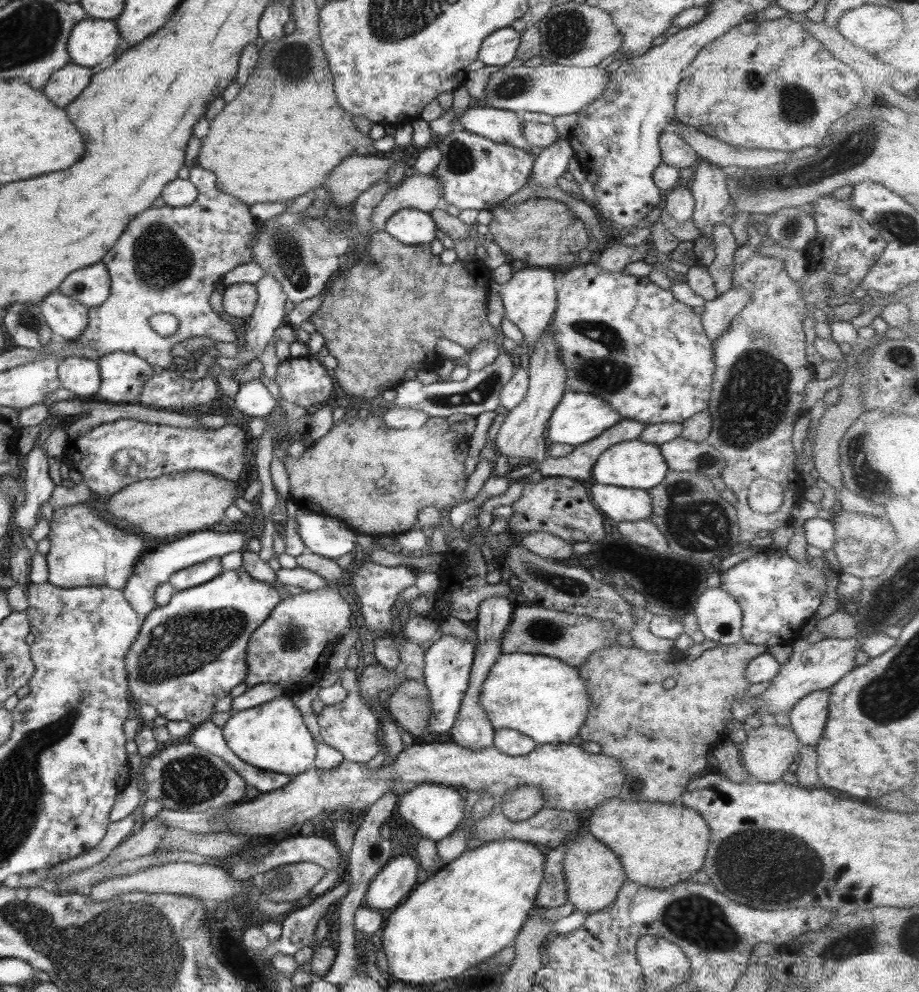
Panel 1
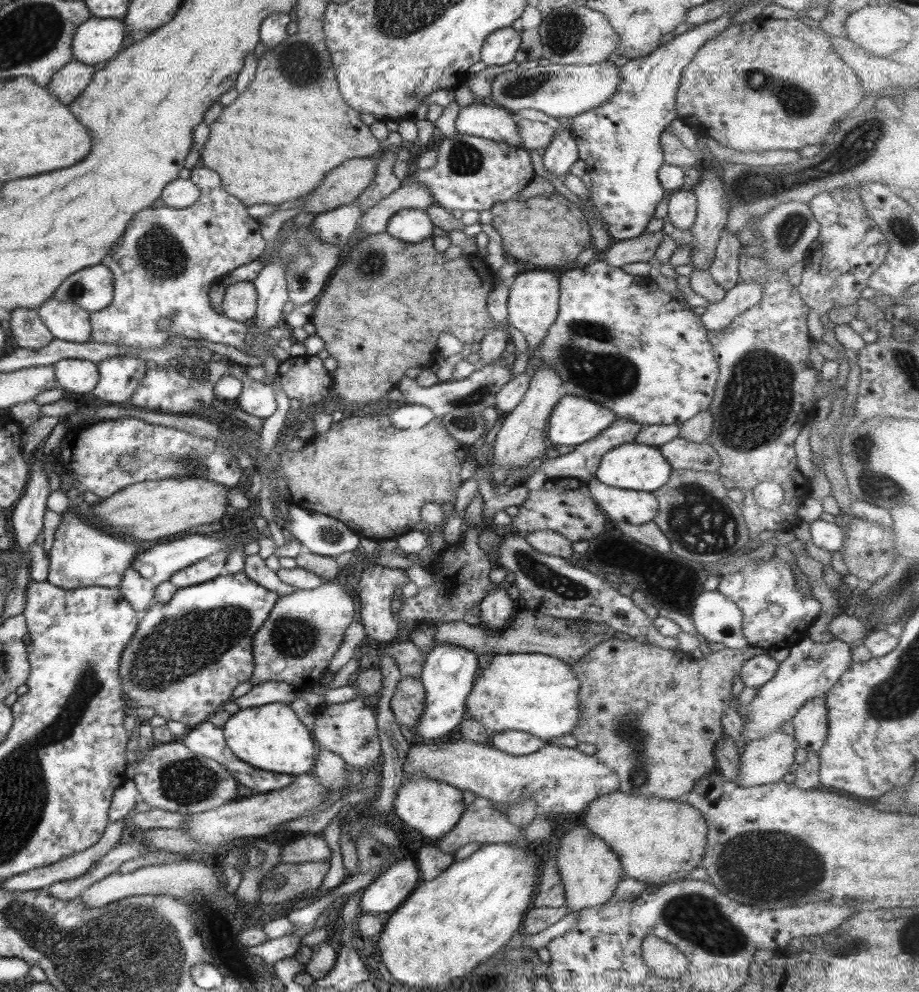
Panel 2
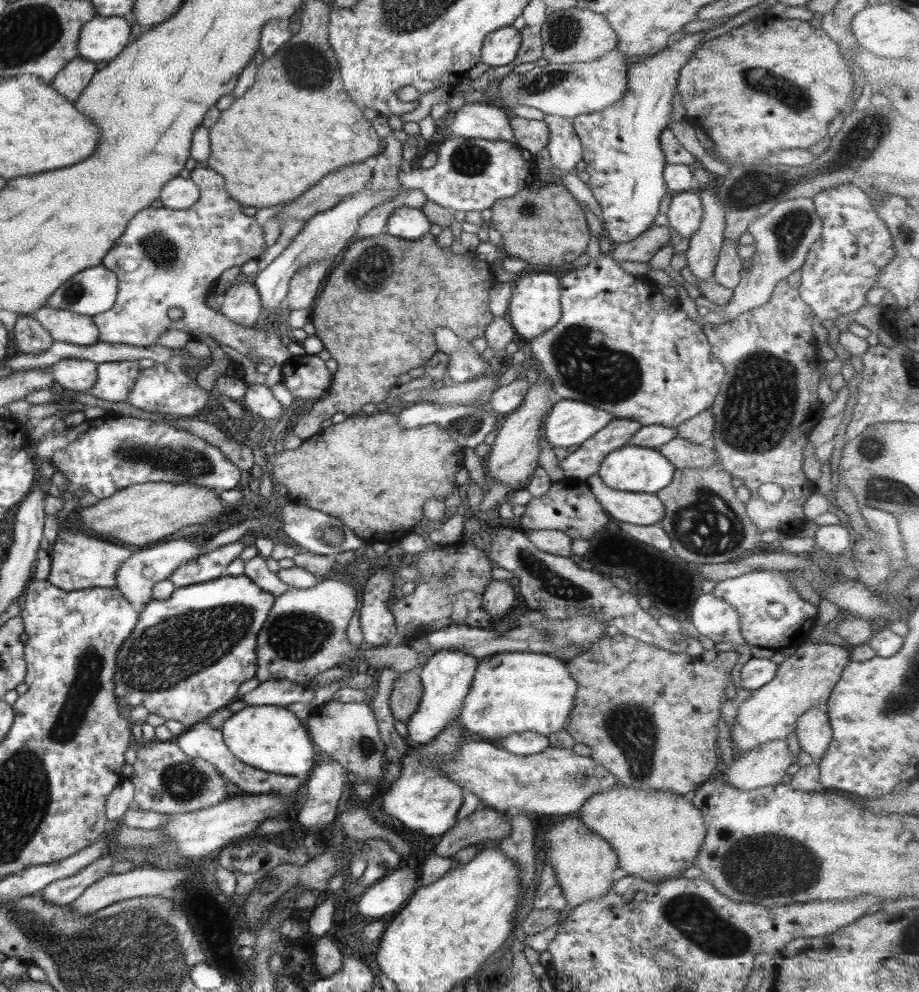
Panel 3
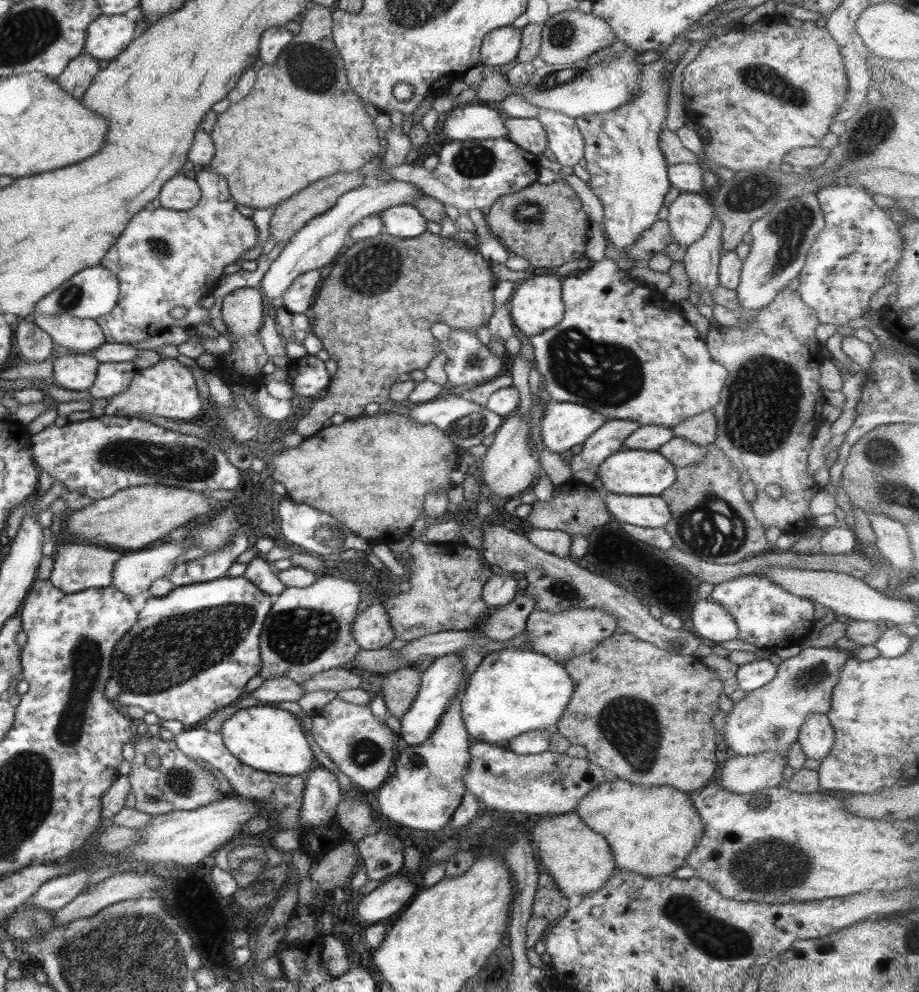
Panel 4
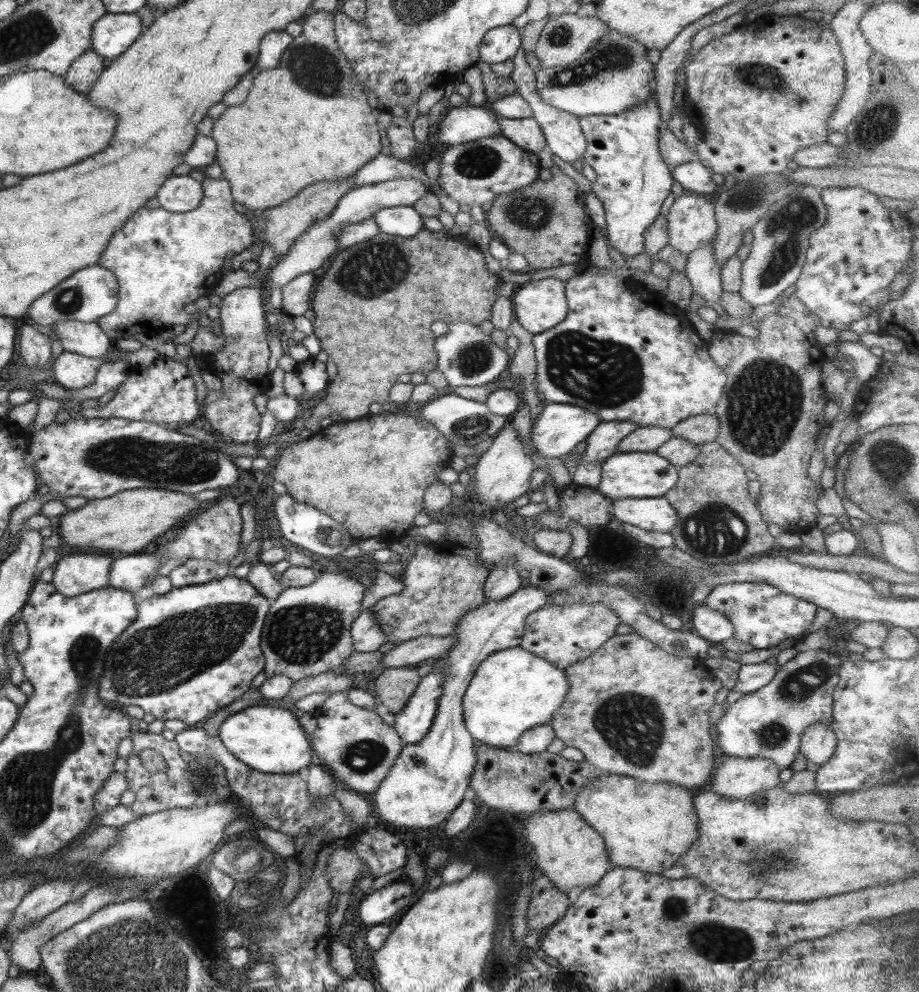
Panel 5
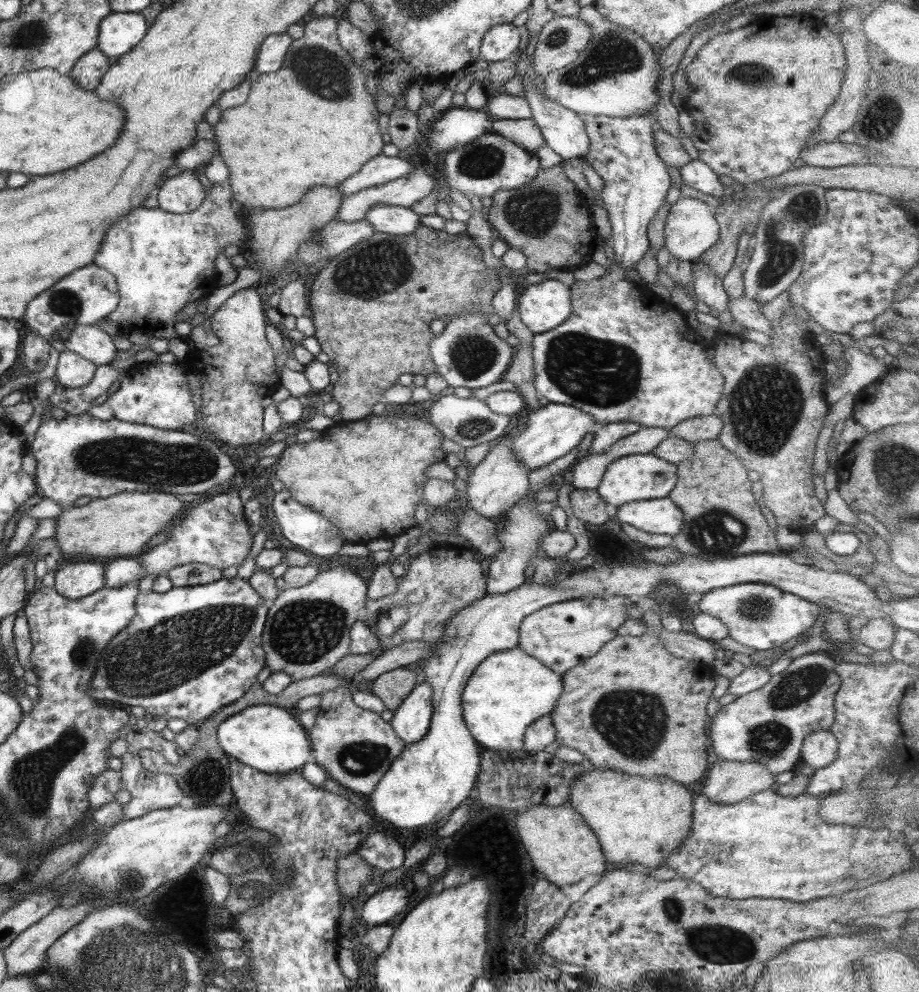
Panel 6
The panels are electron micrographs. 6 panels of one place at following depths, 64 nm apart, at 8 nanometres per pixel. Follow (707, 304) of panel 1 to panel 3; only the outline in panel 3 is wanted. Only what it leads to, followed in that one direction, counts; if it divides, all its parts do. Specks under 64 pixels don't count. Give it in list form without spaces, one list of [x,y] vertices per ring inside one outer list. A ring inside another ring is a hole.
[[[803,197],[779,201],[765,214],[751,221],[746,228],[753,236],[755,247],[753,257],[749,258],[751,265],[741,272],[740,281],[732,288],[731,298],[727,300],[727,304],[718,306],[718,311],[711,310],[703,315],[703,324],[717,325],[720,329],[722,324],[737,315],[743,315],[748,310],[765,304],[769,300],[769,294],[773,292],[773,286],[783,278],[786,279],[793,270],[797,270],[805,262],[809,246],[819,238],[821,228],[821,220],[813,207],[813,199]]]

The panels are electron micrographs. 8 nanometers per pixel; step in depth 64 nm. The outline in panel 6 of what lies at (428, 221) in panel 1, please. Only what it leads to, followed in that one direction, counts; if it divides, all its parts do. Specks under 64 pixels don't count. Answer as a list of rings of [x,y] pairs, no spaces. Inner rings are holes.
[[[383,203],[367,209],[363,220],[369,222],[375,232],[397,236],[409,235],[417,230],[417,225],[420,224],[419,217],[410,208]]]

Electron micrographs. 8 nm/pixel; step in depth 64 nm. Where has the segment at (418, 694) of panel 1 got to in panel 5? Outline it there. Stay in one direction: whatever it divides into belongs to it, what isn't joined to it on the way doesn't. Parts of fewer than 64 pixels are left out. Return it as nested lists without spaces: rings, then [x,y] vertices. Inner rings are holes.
[[[408,667],[387,668],[372,677],[373,695],[383,710],[396,715],[403,709],[407,699],[413,695],[420,677],[416,670]]]

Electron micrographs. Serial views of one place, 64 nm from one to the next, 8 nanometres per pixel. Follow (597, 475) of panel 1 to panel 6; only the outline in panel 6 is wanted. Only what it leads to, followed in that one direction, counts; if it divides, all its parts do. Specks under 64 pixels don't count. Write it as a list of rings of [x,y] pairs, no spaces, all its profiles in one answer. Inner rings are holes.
[[[635,454],[619,457],[606,467],[600,483],[595,488],[599,498],[609,506],[611,511],[625,502],[665,498],[677,483],[676,466],[656,458],[656,455]]]

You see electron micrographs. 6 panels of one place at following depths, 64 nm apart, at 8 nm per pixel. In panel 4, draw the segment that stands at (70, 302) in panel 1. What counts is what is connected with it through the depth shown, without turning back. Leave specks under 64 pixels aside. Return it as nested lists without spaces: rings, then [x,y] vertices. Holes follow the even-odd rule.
[[[32,313],[29,316],[31,322],[41,328],[50,338],[54,345],[64,346],[65,349],[70,349],[81,355],[96,355],[99,346],[105,343],[105,338],[101,333],[100,327],[91,319],[75,318],[69,314],[47,314]]]

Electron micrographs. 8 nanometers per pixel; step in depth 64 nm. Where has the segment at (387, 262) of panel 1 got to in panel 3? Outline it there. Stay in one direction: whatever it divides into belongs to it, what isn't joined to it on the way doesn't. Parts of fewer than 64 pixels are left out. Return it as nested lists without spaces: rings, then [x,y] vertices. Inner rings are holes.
[[[382,233],[375,237],[353,239],[349,243],[349,248],[343,253],[341,263],[333,268],[326,278],[324,289],[321,292],[317,301],[314,301],[312,310],[310,332],[319,338],[331,358],[337,362],[337,370],[332,374],[328,394],[321,400],[315,401],[311,411],[304,417],[301,417],[295,424],[292,434],[300,438],[302,441],[313,436],[321,429],[321,422],[326,418],[331,418],[335,413],[343,413],[347,417],[361,414],[362,406],[367,403],[372,403],[377,407],[381,407],[383,401],[389,398],[389,390],[394,388],[398,383],[398,377],[401,374],[407,373],[411,368],[423,366],[437,351],[433,337],[433,329],[435,327],[447,327],[459,338],[459,340],[470,342],[477,337],[483,337],[484,331],[491,323],[493,316],[487,302],[489,302],[489,289],[496,283],[493,277],[491,264],[479,260],[473,252],[454,254],[449,247],[441,248],[437,245],[434,236],[431,233],[423,234],[416,241],[408,241],[405,239],[395,238],[389,234]]]

